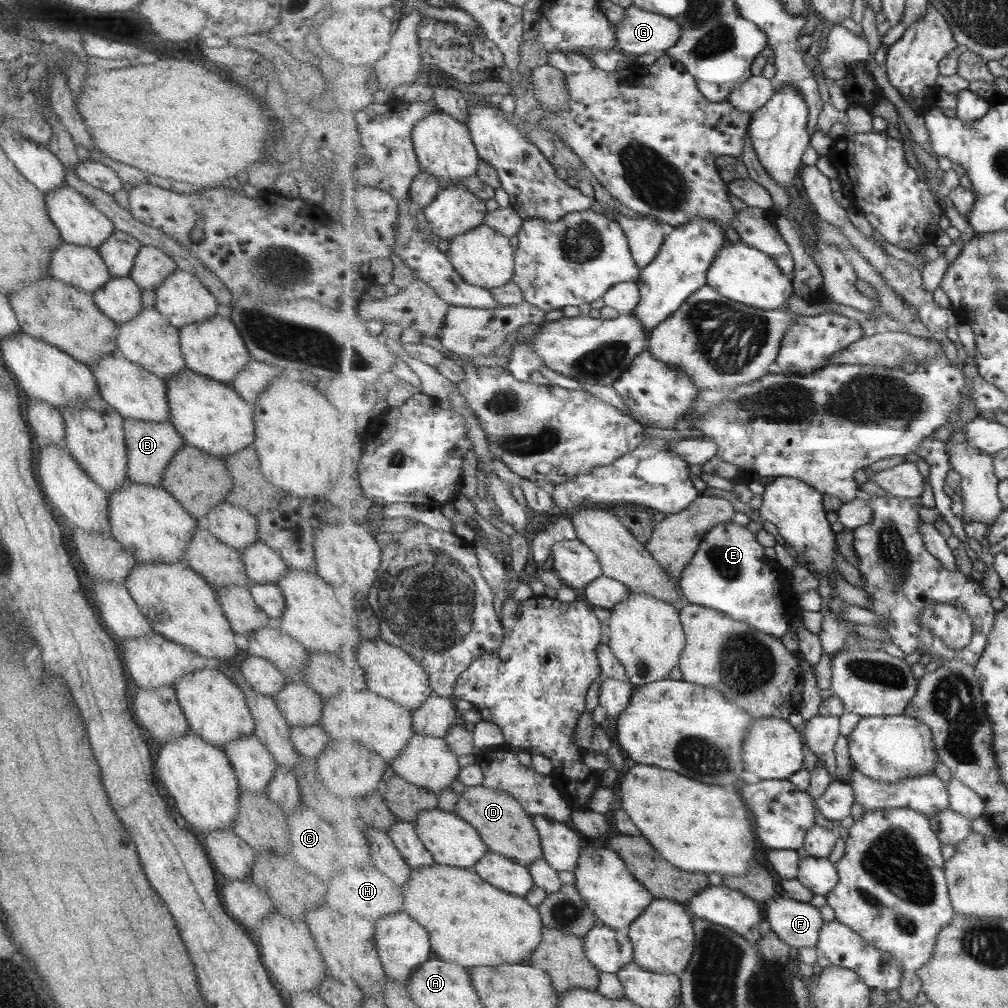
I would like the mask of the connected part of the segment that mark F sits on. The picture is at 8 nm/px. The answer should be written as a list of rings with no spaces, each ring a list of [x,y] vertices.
[[[779,897],[763,904],[764,920],[783,942],[792,948],[813,948],[819,944],[825,920],[819,907]]]

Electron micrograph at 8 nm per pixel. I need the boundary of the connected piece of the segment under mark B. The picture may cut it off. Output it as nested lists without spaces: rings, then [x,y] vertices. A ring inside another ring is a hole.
[[[125,418],[122,420],[122,429],[127,447],[127,478],[131,482],[160,486],[161,474],[171,456],[183,446],[181,435],[171,423],[153,422],[151,420],[135,420]]]

